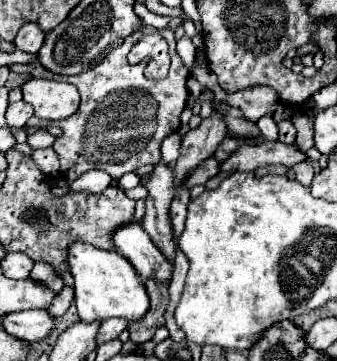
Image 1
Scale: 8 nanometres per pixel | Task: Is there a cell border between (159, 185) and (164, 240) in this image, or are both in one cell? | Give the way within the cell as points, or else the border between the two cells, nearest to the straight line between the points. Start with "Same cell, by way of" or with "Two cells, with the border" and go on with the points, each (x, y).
Same cell, by way of (167, 232)

